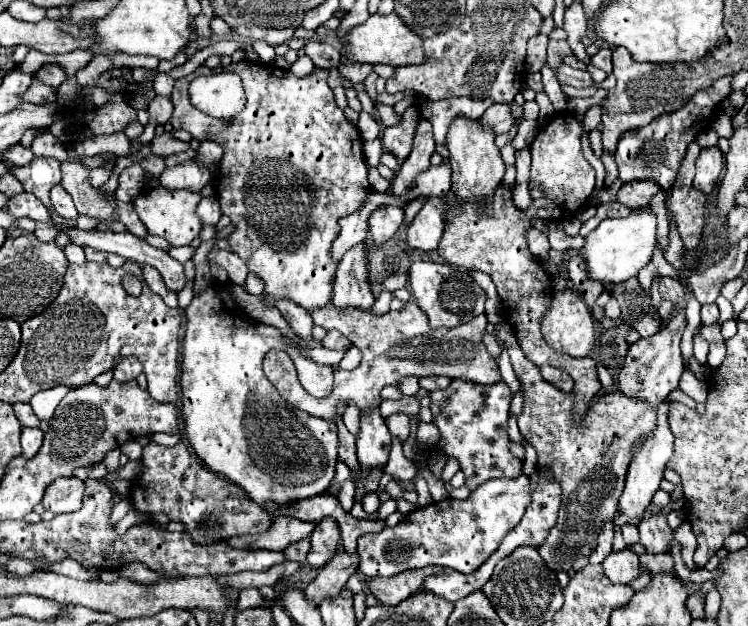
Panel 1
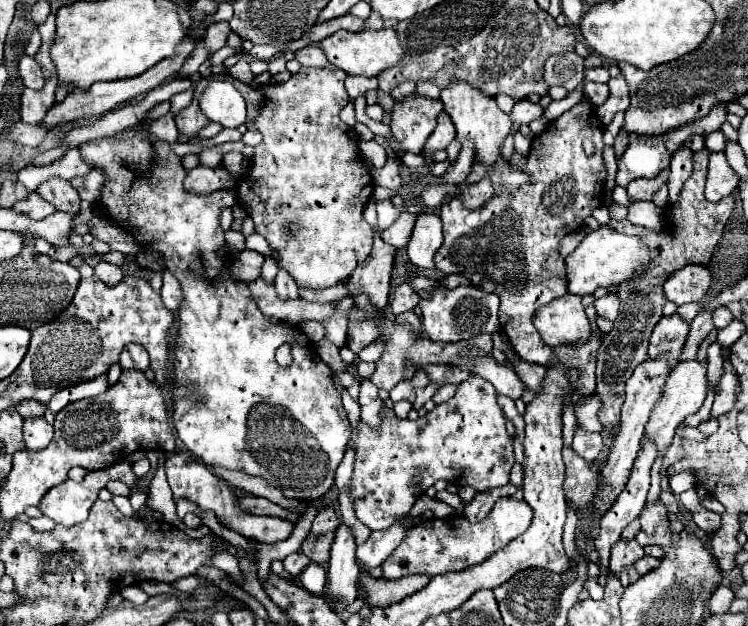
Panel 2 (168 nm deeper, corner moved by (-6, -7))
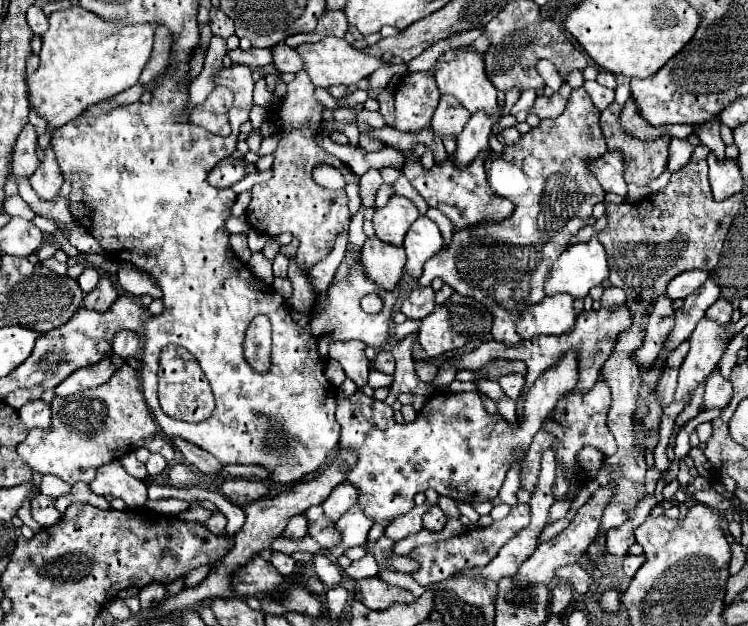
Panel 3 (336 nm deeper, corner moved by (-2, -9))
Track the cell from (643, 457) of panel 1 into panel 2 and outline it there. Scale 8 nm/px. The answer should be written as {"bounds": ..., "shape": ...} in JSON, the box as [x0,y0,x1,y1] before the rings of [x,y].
{"bounds":[645,359,707,453],"shape":[[[693,359],[693,361],[685,361],[685,363],[679,363],[667,377],[667,385],[663,389],[663,395],[659,399],[659,403],[655,403],[653,411],[651,411],[651,417],[649,417],[649,423],[647,423],[647,429],[645,433],[649,435],[649,439],[653,439],[659,447],[659,453],[665,453],[667,447],[671,445],[673,437],[675,437],[675,429],[679,427],[679,423],[699,411],[699,407],[703,405],[705,397],[707,397],[707,379],[705,379],[705,371],[707,371],[707,361],[699,361],[699,359]]]}

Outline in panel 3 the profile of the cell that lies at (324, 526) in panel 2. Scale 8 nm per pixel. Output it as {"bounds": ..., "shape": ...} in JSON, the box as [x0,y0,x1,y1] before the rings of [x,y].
{"bounds":[321,483,359,523],"shape":[[[341,483],[337,485],[331,495],[321,503],[321,507],[325,509],[325,517],[335,523],[339,521],[339,517],[351,507],[357,503],[357,497],[359,493],[353,489],[353,485],[347,485],[347,483]]]}

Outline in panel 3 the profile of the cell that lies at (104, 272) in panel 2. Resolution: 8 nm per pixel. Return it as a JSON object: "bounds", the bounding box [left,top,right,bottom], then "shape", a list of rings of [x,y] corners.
{"bounds":[83,275,117,311],"shape":[[[103,275],[103,277],[99,279],[99,285],[85,295],[85,301],[83,301],[83,303],[85,303],[89,309],[105,311],[105,309],[109,309],[109,305],[111,305],[115,299],[117,299],[117,287],[115,287],[115,283],[113,283],[109,277]]]}

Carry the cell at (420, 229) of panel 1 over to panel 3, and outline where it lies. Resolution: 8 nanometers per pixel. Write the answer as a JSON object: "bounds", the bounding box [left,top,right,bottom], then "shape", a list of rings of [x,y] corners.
{"bounds":[405,217,443,277],"shape":[[[419,217],[407,231],[405,243],[407,263],[405,269],[411,277],[419,277],[423,273],[423,265],[443,247],[443,237],[439,227],[429,217]]]}

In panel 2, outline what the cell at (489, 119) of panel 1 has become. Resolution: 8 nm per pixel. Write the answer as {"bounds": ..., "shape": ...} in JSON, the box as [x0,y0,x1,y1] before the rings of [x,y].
{"bounds":[511,99,543,125],"shape":[[[523,99],[523,101],[519,101],[515,107],[513,107],[513,111],[511,111],[511,121],[515,123],[515,125],[529,125],[531,121],[535,121],[535,119],[539,119],[541,115],[543,115],[543,107],[539,105],[539,103],[531,103],[529,99]]]}

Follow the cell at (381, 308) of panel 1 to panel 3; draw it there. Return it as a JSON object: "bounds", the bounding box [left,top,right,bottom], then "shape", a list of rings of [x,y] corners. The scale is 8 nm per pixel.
{"bounds":[399,287,435,319],"shape":[[[417,287],[403,299],[399,311],[405,313],[409,319],[423,319],[433,311],[433,307],[435,307],[435,291],[431,287]]]}

